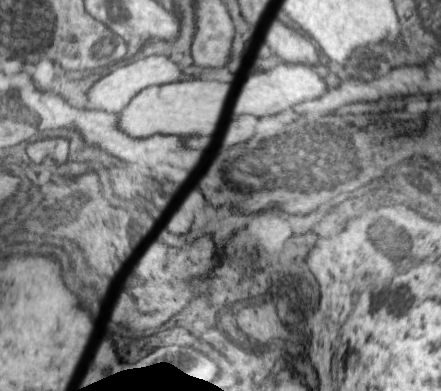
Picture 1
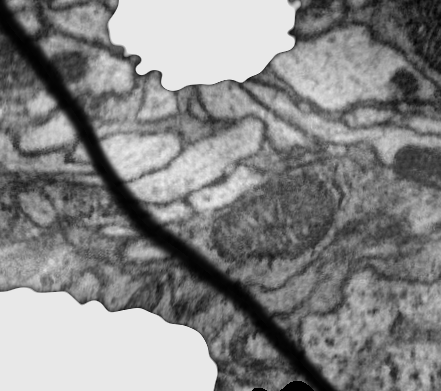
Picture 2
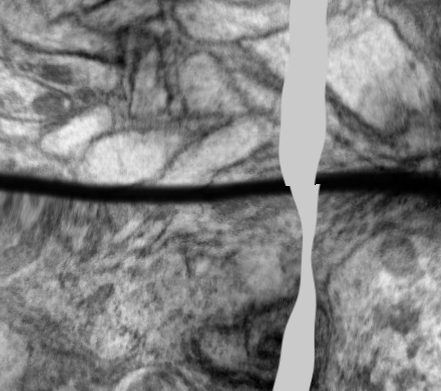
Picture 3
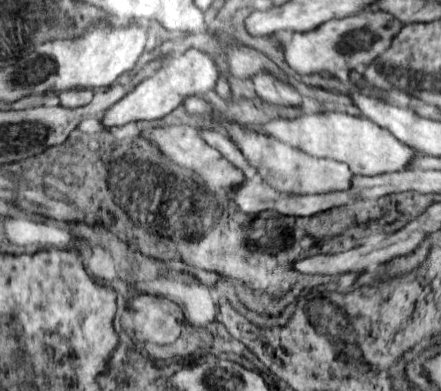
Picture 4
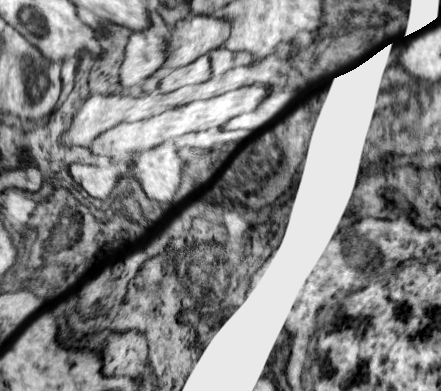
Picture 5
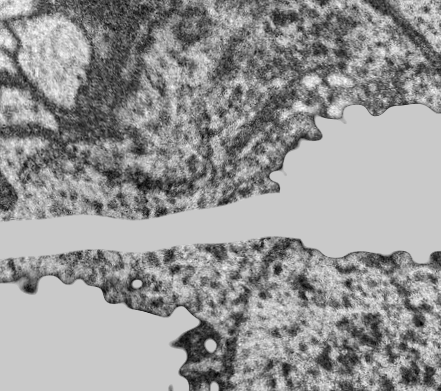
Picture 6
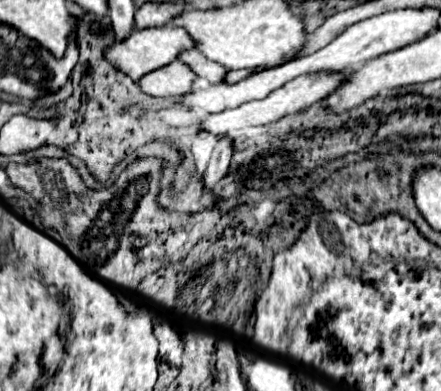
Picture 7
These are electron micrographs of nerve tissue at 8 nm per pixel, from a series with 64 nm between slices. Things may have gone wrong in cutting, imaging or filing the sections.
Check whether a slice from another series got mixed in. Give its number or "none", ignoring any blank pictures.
6

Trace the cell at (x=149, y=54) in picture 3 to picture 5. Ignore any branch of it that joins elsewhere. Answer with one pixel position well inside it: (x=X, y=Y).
(x=145, y=60)

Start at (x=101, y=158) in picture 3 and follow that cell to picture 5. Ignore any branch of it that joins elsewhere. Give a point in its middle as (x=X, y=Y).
(x=196, y=116)

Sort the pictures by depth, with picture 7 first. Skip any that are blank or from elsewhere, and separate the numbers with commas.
7, 5, 1, 3, 2, 4

